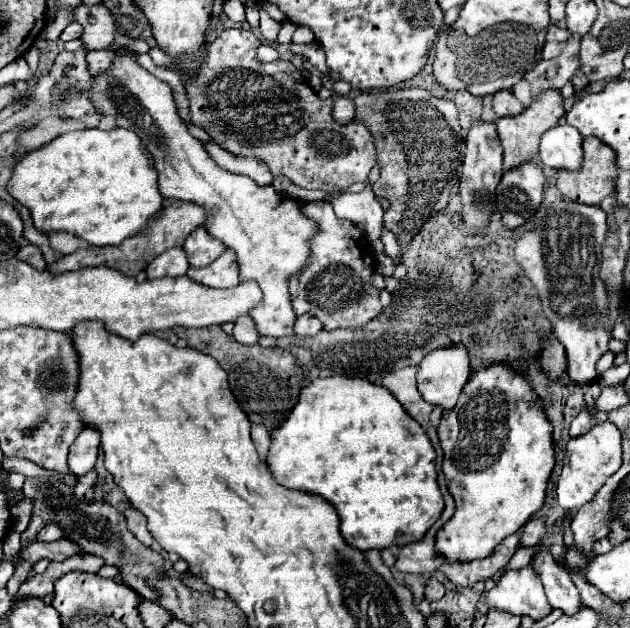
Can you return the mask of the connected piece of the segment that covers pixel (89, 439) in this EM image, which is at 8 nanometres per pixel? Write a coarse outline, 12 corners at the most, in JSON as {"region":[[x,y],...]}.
{"region":[[86,426],[70,446],[76,476],[94,468],[100,432]]}

